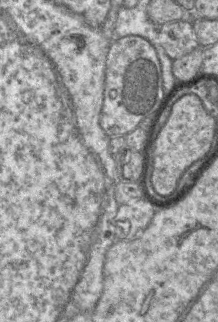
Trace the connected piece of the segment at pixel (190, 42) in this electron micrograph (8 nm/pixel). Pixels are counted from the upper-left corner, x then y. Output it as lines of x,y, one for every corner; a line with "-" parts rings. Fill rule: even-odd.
176,20
158,28
159,42
172,59
180,58
200,47
192,22

